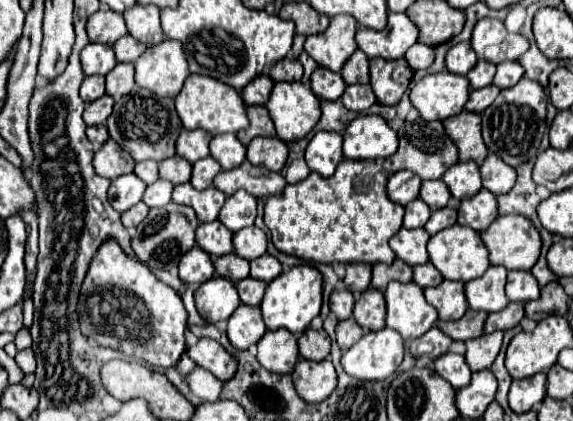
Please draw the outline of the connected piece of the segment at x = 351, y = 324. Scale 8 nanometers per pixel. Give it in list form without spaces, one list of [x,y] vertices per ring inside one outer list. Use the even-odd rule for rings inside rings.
[[[353,318],[341,320],[337,324],[337,344],[339,344],[341,352],[349,350],[361,336],[363,336],[363,330],[361,330],[361,326]]]

